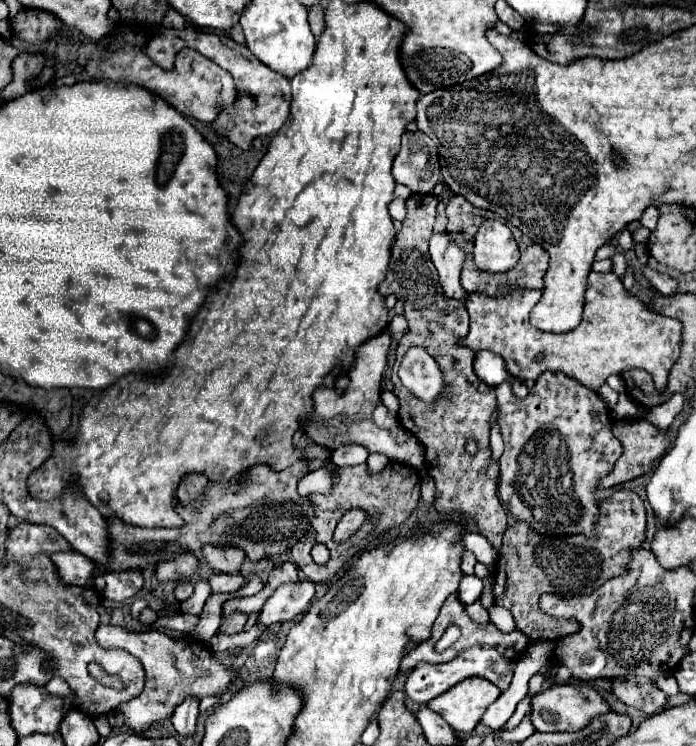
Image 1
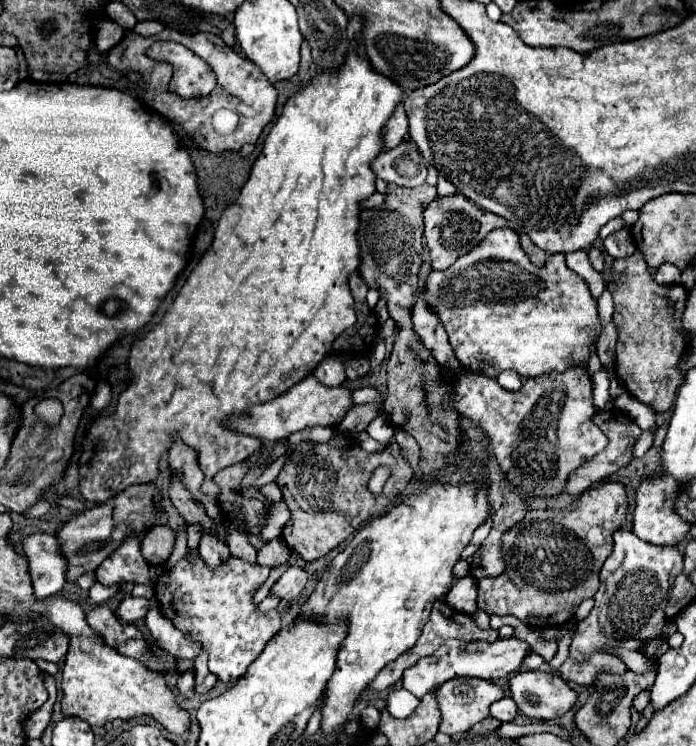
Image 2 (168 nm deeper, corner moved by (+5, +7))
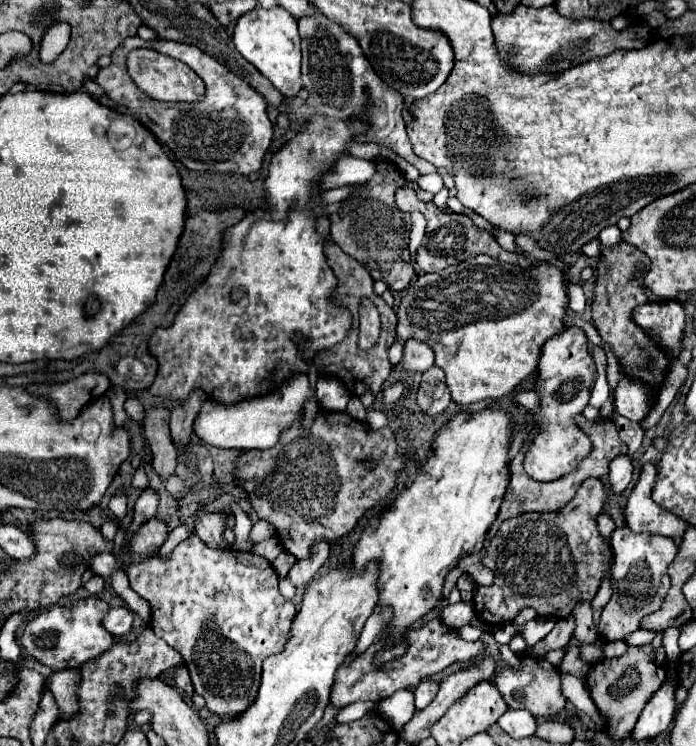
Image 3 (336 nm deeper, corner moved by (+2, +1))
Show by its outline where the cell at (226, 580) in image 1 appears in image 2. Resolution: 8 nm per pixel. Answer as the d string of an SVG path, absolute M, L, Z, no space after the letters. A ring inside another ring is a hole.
M208 531L202 539L200 539L200 555L202 559L210 565L210 567L218 567L224 559L230 557L228 545L218 537L216 531Z

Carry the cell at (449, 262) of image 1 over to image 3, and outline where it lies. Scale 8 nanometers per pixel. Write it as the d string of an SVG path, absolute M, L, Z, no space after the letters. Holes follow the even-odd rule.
M409 339L403 349L403 369L407 373L423 373L435 365L435 353L429 343L421 339Z

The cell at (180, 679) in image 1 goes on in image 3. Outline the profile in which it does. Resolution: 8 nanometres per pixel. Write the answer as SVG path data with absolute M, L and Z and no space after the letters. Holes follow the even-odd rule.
M81 599L69 607L51 607L49 611L39 613L25 625L21 647L27 655L35 657L39 663L55 669L79 667L85 661L91 661L105 653L113 645L113 635L103 627L103 617L109 607L101 599Z

